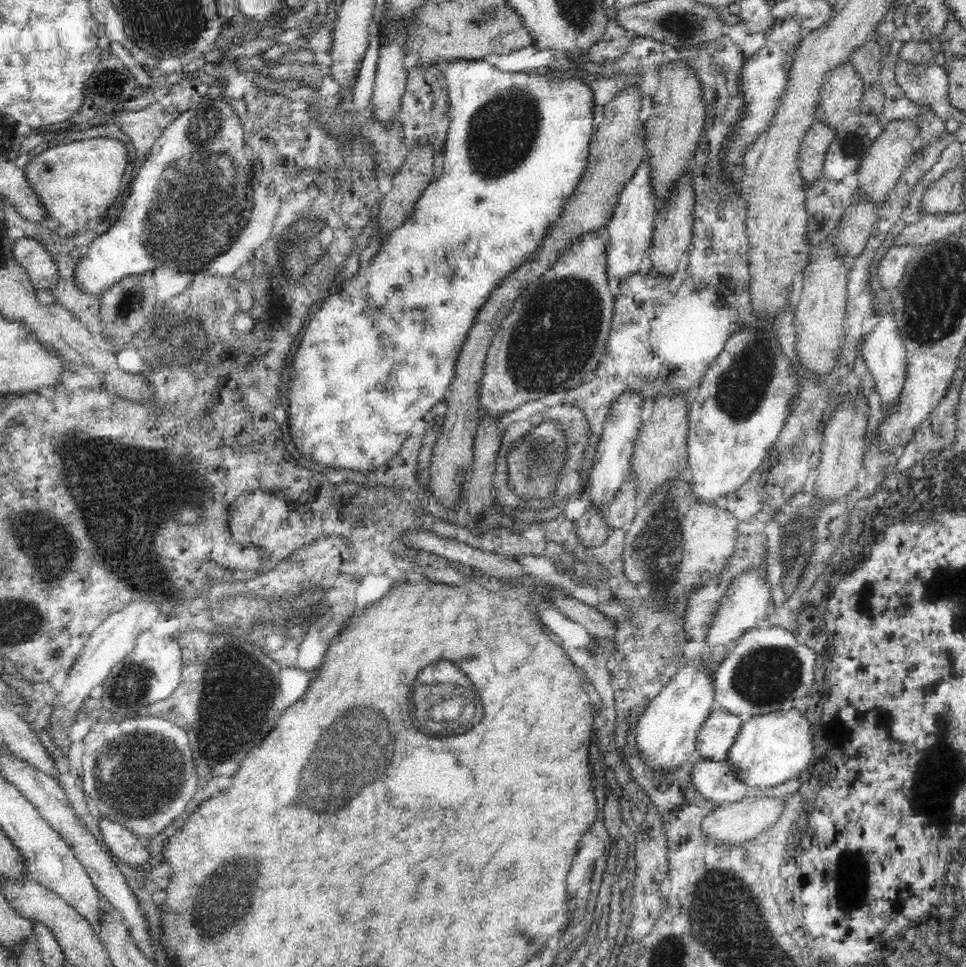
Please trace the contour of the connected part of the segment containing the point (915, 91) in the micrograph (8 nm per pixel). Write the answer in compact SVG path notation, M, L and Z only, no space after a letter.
M900 60L894 66L894 82L898 83L912 102L928 107L933 102L946 100L948 73L944 65L914 64Z

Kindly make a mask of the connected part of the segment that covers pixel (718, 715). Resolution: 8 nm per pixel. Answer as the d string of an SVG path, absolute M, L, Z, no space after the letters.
M715 706L698 731L696 753L702 759L726 762L729 748L743 724L737 715Z

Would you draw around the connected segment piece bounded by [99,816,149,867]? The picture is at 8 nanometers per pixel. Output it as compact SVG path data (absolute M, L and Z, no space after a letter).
M101 816L99 828L102 840L107 844L110 852L122 862L132 867L144 866L148 862L149 854L145 842L128 827Z

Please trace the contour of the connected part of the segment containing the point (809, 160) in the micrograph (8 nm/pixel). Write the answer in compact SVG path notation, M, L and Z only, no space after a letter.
M814 120L800 145L798 162L800 177L806 185L817 182L823 177L826 150L836 136L837 130L827 124Z

